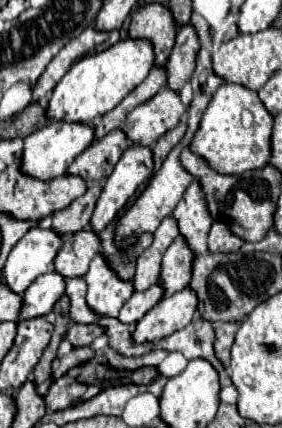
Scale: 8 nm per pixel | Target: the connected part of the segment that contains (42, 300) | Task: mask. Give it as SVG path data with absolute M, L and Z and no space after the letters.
M47 272L43 276L37 276L37 280L23 294L21 320L49 314L55 302L63 296L63 292L65 292L65 278L59 272Z

